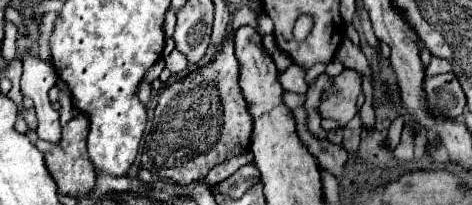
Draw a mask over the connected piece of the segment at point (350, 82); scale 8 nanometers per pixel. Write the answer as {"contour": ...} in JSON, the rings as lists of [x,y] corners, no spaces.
{"contour":[[[344,70],[334,78],[338,90],[336,96],[328,96],[320,104],[322,118],[332,118],[346,126],[358,112],[358,96],[362,94],[362,74],[356,70]]]}

